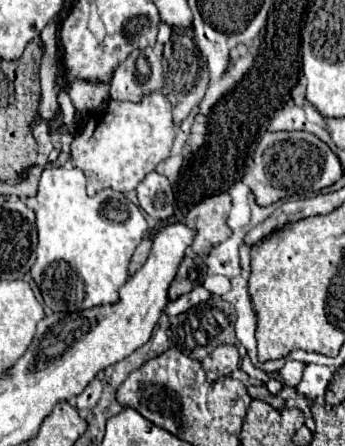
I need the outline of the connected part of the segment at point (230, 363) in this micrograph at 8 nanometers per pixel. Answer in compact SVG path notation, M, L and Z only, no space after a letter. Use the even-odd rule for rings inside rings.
M218 345L206 359L202 359L202 369L206 371L206 379L216 383L218 379L230 375L240 367L240 355L234 345Z

